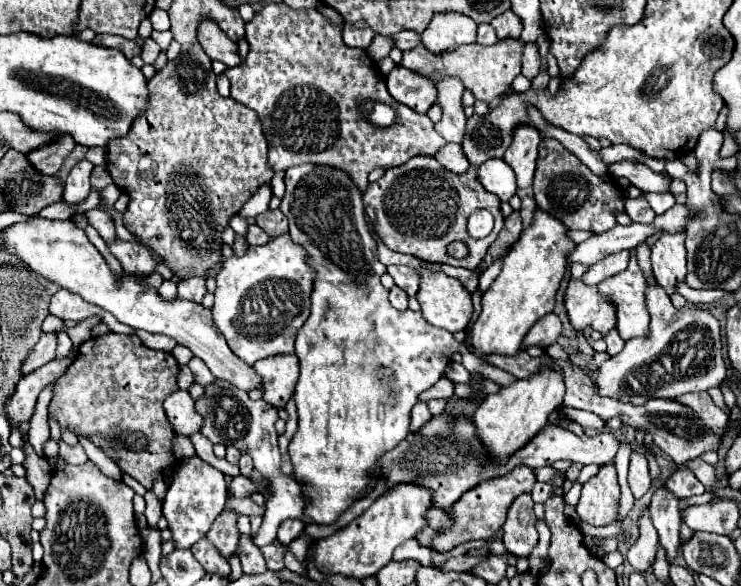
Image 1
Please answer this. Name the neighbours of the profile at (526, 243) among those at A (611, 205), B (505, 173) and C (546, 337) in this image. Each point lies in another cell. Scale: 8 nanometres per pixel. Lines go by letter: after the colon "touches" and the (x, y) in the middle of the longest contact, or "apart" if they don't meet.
A: touches (554, 217)
B: apart
C: touches (532, 326)

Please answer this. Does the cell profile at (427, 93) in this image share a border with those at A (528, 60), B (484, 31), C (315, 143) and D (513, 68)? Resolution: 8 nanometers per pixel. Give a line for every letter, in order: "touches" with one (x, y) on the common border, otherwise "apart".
A: apart
B: apart
C: touches (400, 102)
D: touches (417, 73)

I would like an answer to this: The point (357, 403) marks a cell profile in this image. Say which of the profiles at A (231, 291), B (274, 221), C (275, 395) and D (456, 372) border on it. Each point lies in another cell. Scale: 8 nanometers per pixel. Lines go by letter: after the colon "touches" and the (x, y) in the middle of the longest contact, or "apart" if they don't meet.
A: touches (311, 291)
B: touches (287, 219)
C: touches (298, 373)
D: touches (445, 368)

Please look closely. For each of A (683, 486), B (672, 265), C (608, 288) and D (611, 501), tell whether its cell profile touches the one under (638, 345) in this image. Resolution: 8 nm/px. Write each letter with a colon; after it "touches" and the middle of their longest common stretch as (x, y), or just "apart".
A: apart
B: touches (654, 275)
C: touches (643, 298)
D: apart

